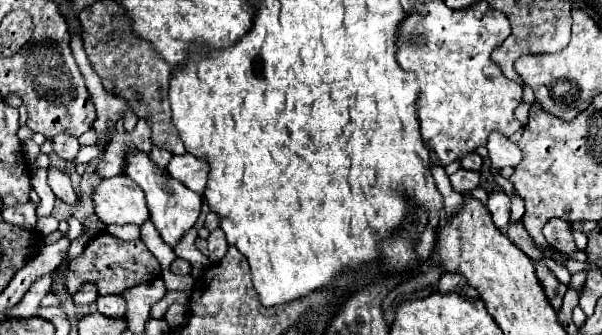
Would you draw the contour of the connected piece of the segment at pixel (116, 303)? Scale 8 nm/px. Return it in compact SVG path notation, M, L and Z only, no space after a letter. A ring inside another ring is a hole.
M99 295L95 305L97 305L97 311L107 317L123 317L127 311L127 301L123 301L121 295L107 295L107 297Z

